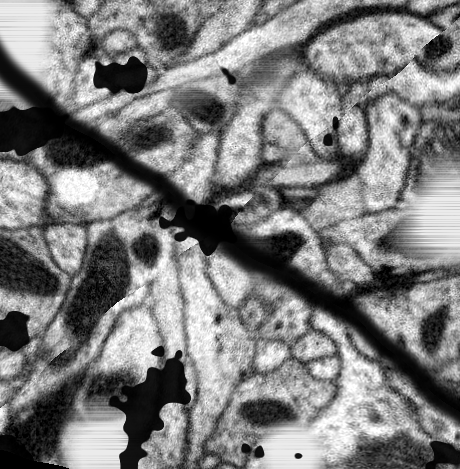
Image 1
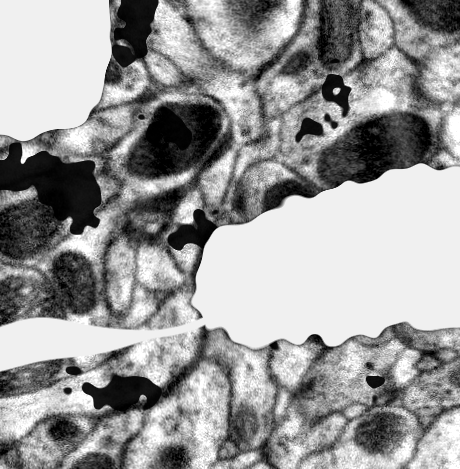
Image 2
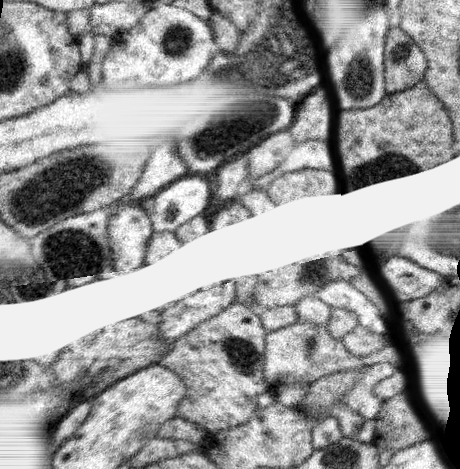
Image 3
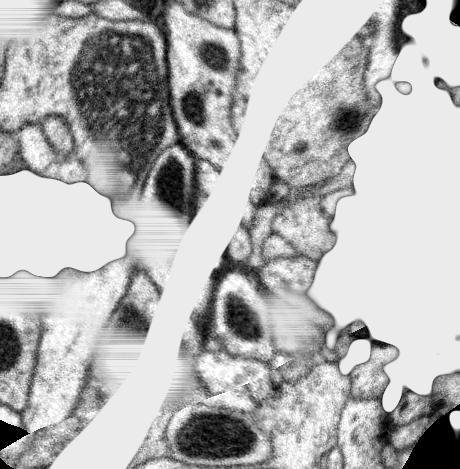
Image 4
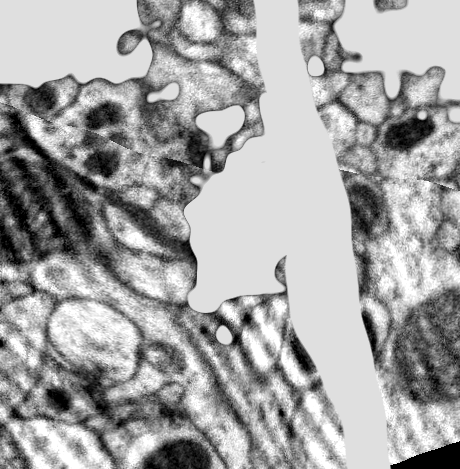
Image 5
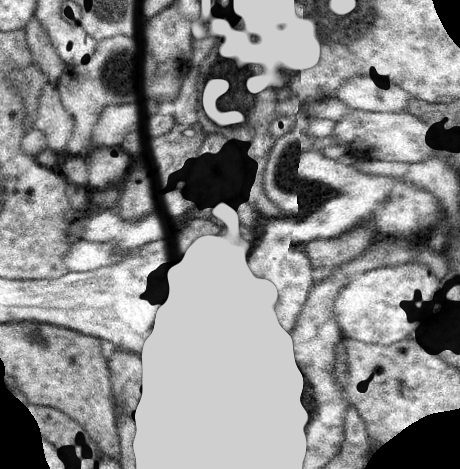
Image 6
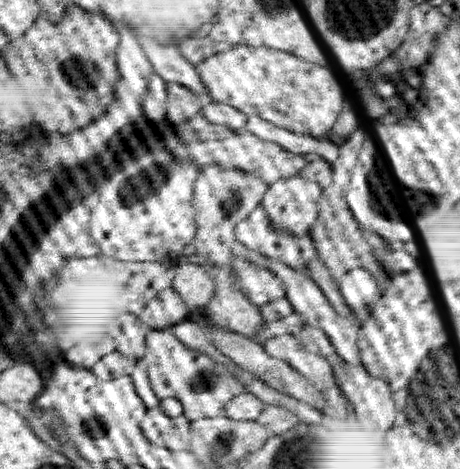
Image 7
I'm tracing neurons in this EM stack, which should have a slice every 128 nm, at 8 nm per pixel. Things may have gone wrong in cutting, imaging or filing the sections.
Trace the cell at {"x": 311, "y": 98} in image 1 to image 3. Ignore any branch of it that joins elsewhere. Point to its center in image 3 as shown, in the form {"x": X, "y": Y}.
{"x": 163, "y": 250}

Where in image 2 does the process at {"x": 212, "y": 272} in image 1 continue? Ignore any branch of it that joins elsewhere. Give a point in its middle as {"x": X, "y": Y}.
{"x": 161, "y": 69}

